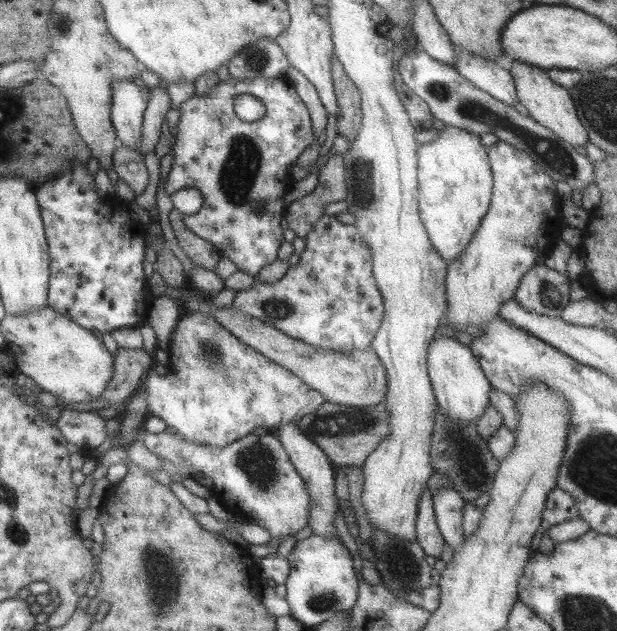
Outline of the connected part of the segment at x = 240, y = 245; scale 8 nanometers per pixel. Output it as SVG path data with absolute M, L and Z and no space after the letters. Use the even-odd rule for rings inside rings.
M286 76L284 78L278 79L237 79L231 77L230 79L219 82L216 84L216 88L213 88L207 94L202 96L193 95L191 98L182 103L179 108L180 117L178 122L178 134L175 137L174 146L172 151L174 151L174 161L172 163L172 170L168 175L168 181L165 186L166 193L171 197L172 194L176 193L179 189L186 188L196 188L202 196L204 197L204 205L198 213L194 215L185 215L184 223L188 226L190 231L199 235L202 239L206 239L212 245L215 245L217 249L222 253L223 256L231 259L234 264L238 267L239 271L248 273L249 275L256 276L259 271L266 265L274 263L276 261L280 246L284 239L284 234L280 223L282 223L282 218L285 217L286 204L282 201L287 189L291 184L294 183L292 178L290 168L295 165L296 161L300 158L300 154L304 152L304 149L310 147L314 141L318 143L314 132L312 132L312 122L309 109L304 105L304 102L300 97L298 97L296 88L293 82ZM243 93L249 93L259 97L263 104L265 105L265 114L262 119L256 121L244 121L237 116L235 112L235 99L237 95L242 95ZM226 115L230 119L230 124L228 126L222 125L220 122L220 116Z

